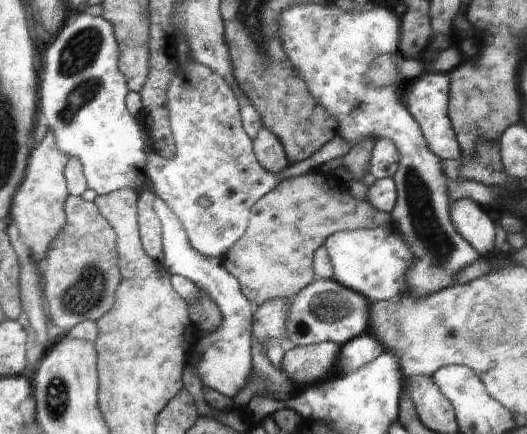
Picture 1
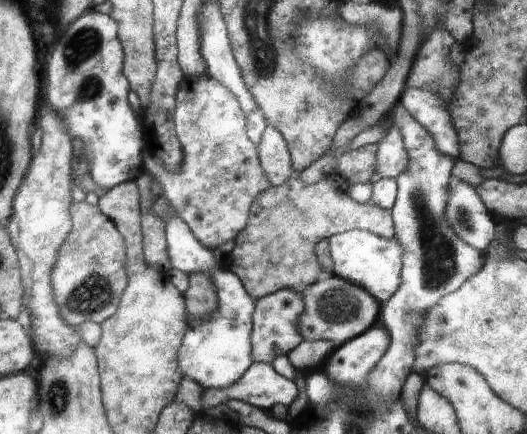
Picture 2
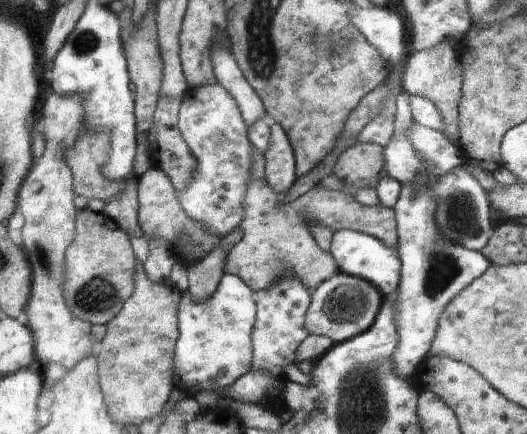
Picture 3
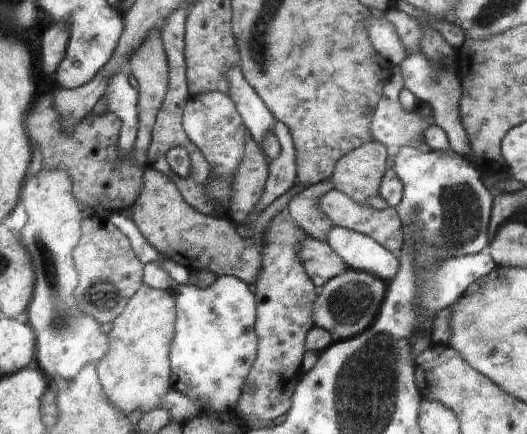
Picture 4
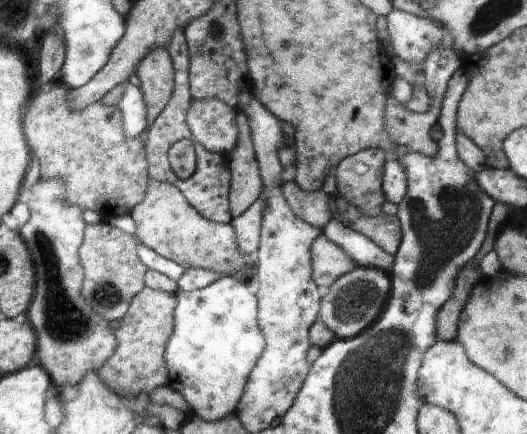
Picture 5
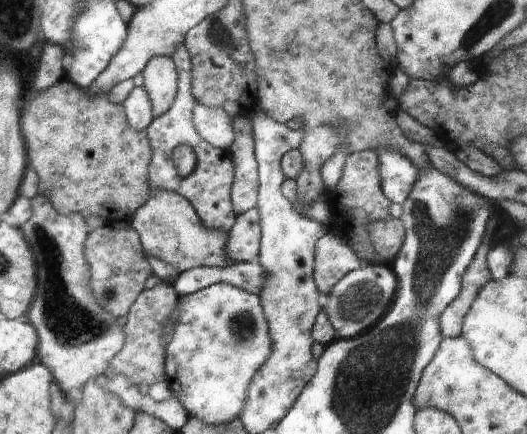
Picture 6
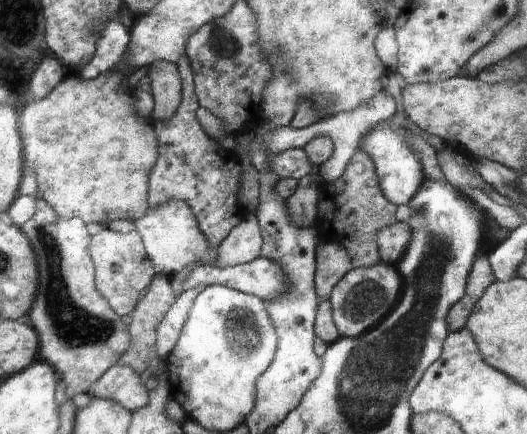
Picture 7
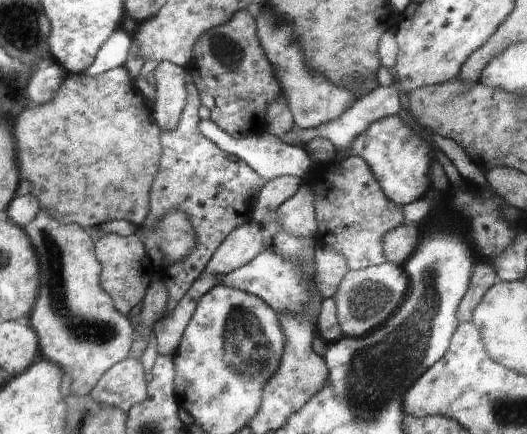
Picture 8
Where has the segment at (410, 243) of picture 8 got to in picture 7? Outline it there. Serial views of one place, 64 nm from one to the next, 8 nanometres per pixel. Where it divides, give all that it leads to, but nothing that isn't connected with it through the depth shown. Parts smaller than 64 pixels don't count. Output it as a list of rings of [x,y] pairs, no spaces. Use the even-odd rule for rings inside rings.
[[[398,221],[392,226],[386,226],[382,230],[378,230],[376,234],[376,242],[378,242],[378,254],[382,263],[396,265],[402,258],[408,242],[410,242],[412,230],[410,224],[404,221]]]

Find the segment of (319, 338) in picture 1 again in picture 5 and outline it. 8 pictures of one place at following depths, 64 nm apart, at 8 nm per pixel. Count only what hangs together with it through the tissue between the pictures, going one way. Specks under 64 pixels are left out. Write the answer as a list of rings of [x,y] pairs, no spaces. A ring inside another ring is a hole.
[[[356,266],[354,270],[338,278],[329,289],[323,292],[318,318],[336,334],[336,338],[352,338],[370,327],[379,317],[391,290],[390,274],[378,268]]]

